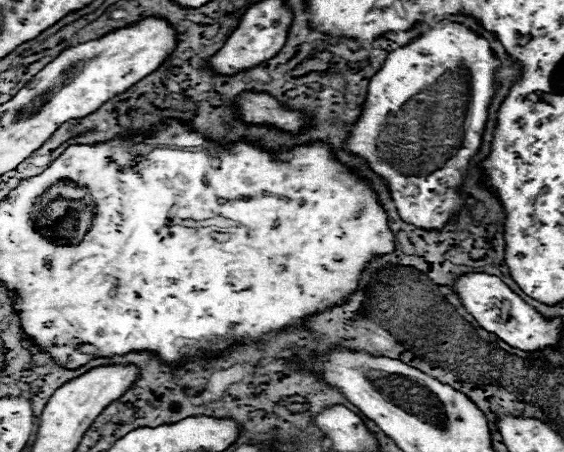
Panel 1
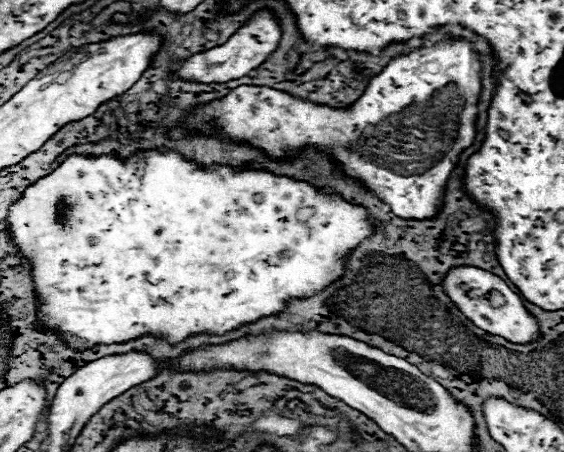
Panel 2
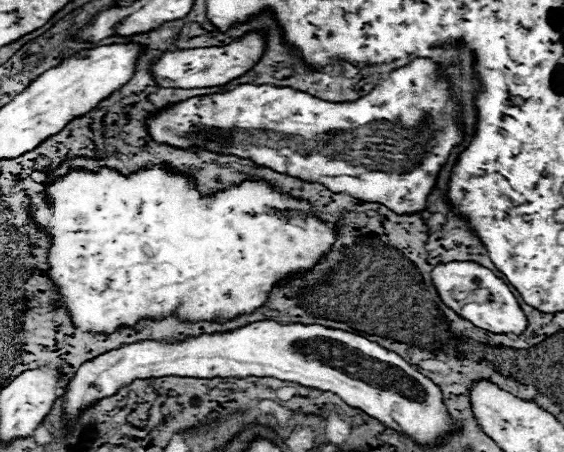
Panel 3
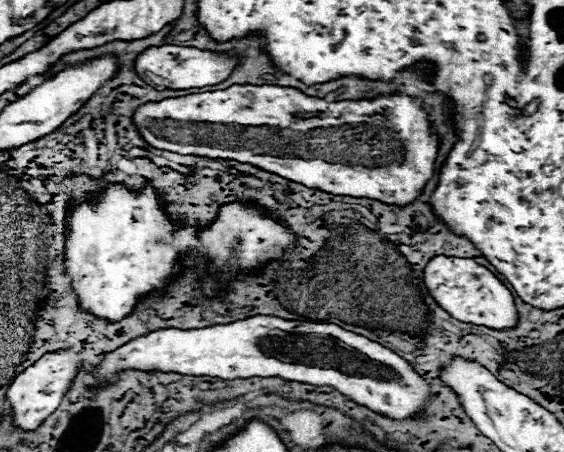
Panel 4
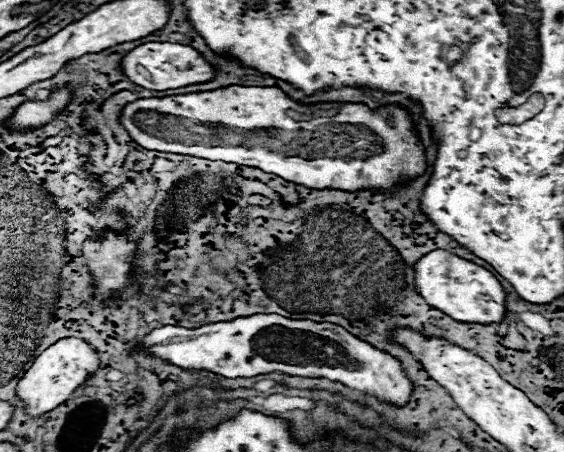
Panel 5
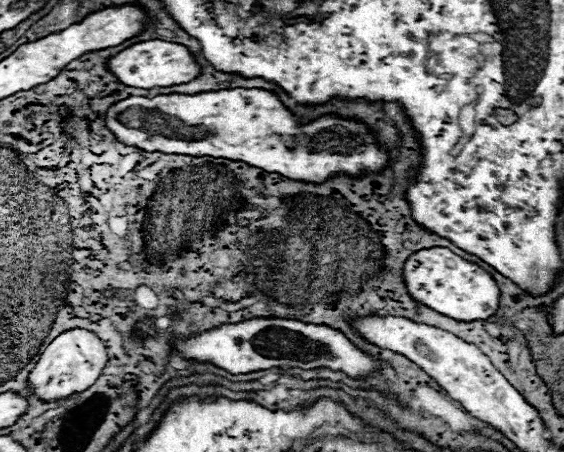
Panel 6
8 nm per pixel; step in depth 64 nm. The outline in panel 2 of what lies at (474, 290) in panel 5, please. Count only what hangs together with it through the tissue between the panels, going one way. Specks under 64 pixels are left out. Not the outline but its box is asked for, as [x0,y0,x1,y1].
[444,266,542,344]

